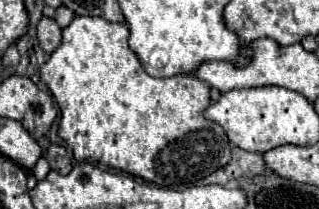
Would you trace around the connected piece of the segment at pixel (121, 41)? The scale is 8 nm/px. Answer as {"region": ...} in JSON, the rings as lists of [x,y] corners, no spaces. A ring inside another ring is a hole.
{"region":[[[76,17],[64,31],[62,31],[62,45],[52,53],[52,57],[48,59],[48,63],[40,69],[40,79],[48,85],[48,89],[52,91],[56,103],[60,105],[60,137],[72,147],[72,153],[74,153],[74,159],[76,161],[92,161],[92,163],[102,163],[102,165],[108,165],[108,167],[114,167],[114,169],[120,169],[124,173],[130,173],[130,175],[136,175],[136,177],[142,177],[144,181],[152,181],[156,185],[162,185],[162,187],[178,187],[178,185],[192,185],[196,183],[198,179],[204,179],[208,177],[210,173],[218,171],[220,167],[228,165],[230,163],[230,141],[224,133],[224,129],[220,125],[216,125],[214,121],[208,121],[204,119],[204,109],[212,103],[210,101],[210,85],[202,79],[198,79],[196,75],[174,75],[174,77],[168,77],[168,79],[156,79],[156,77],[150,77],[138,57],[132,53],[132,49],[128,47],[128,35],[130,35],[130,29],[126,23],[110,23],[106,19],[98,19],[98,17]]]}

